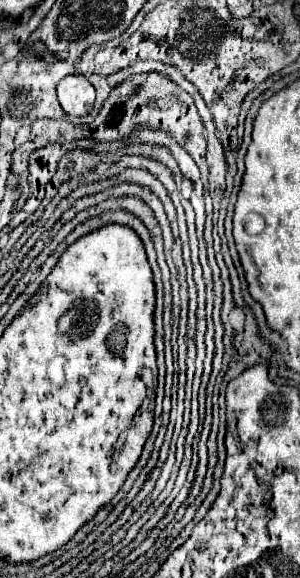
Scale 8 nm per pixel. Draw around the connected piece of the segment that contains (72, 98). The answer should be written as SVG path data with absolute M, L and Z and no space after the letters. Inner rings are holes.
M78 73L76 75L66 75L58 83L56 93L58 93L58 101L60 101L62 109L68 115L82 117L82 115L88 115L92 111L96 91L84 75L78 75Z

